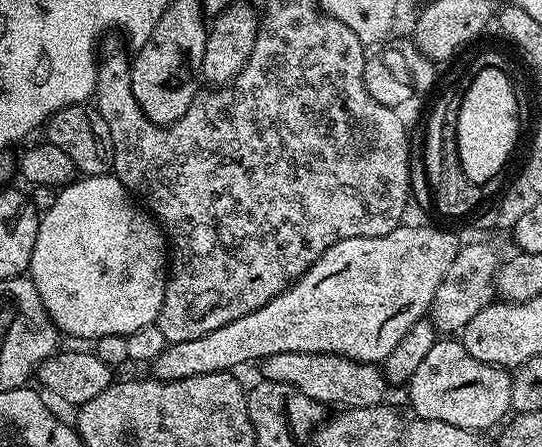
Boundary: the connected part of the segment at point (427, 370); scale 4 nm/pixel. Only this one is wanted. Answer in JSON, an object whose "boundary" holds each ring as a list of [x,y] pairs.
{"boundary":[[[459,339],[436,340],[433,351],[429,351],[421,367],[413,371],[410,389],[410,408],[418,417],[453,423],[453,427],[476,431],[491,428],[494,430],[512,412],[511,373],[500,369],[498,365],[473,359],[473,355],[465,351],[462,340]]]}

